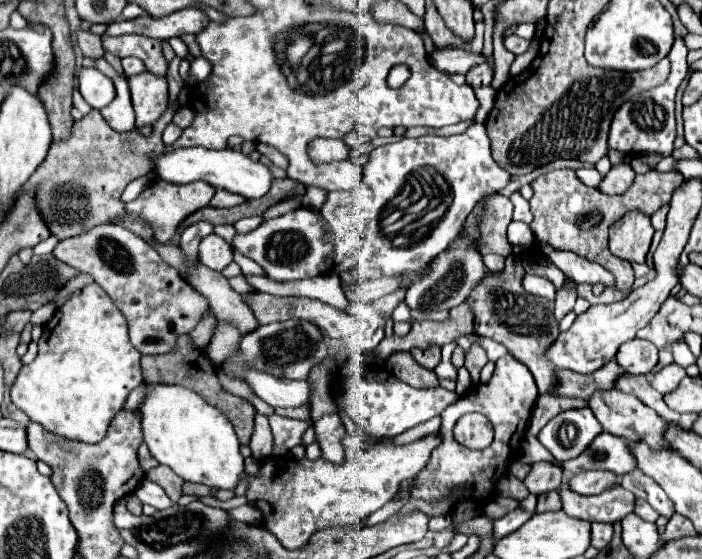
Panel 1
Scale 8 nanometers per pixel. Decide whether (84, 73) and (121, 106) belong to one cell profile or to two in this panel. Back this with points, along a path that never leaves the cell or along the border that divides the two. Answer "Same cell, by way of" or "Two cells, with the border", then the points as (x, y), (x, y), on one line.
Two cells, with the border (96, 67), (105, 76), (108, 76), (113, 81), (116, 90), (115, 99), (108, 106), (105, 106), (105, 108), (103, 108), (101, 111)

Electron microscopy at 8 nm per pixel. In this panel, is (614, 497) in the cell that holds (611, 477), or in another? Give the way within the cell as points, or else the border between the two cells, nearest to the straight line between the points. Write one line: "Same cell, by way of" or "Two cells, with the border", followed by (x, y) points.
Two cells, with the border (568, 478), (571, 490), (585, 496), (600, 494), (603, 490), (617, 487), (619, 484)

